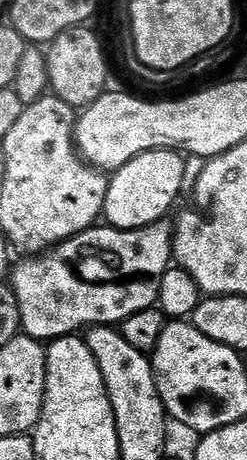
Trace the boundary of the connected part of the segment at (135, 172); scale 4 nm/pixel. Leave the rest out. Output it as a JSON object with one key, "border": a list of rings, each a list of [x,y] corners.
{"border":[[[175,149],[146,151],[130,159],[108,177],[103,220],[114,229],[141,229],[165,220],[184,189],[184,161]]]}

